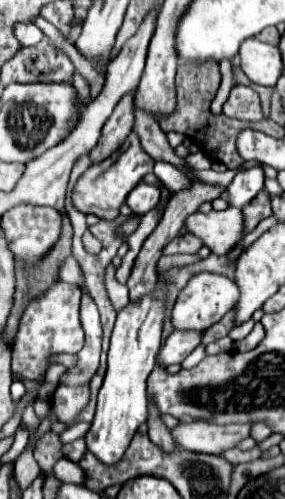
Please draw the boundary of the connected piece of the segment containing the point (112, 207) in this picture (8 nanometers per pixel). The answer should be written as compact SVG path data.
M130 134L130 148L126 152L120 154L120 158L96 180L92 180L92 170L88 170L86 174L82 174L72 190L72 206L82 212L82 214L94 214L100 220L114 220L120 216L120 206L126 202L126 196L130 194L130 190L144 178L144 174L152 172L154 168L154 160L142 150L140 140Z

